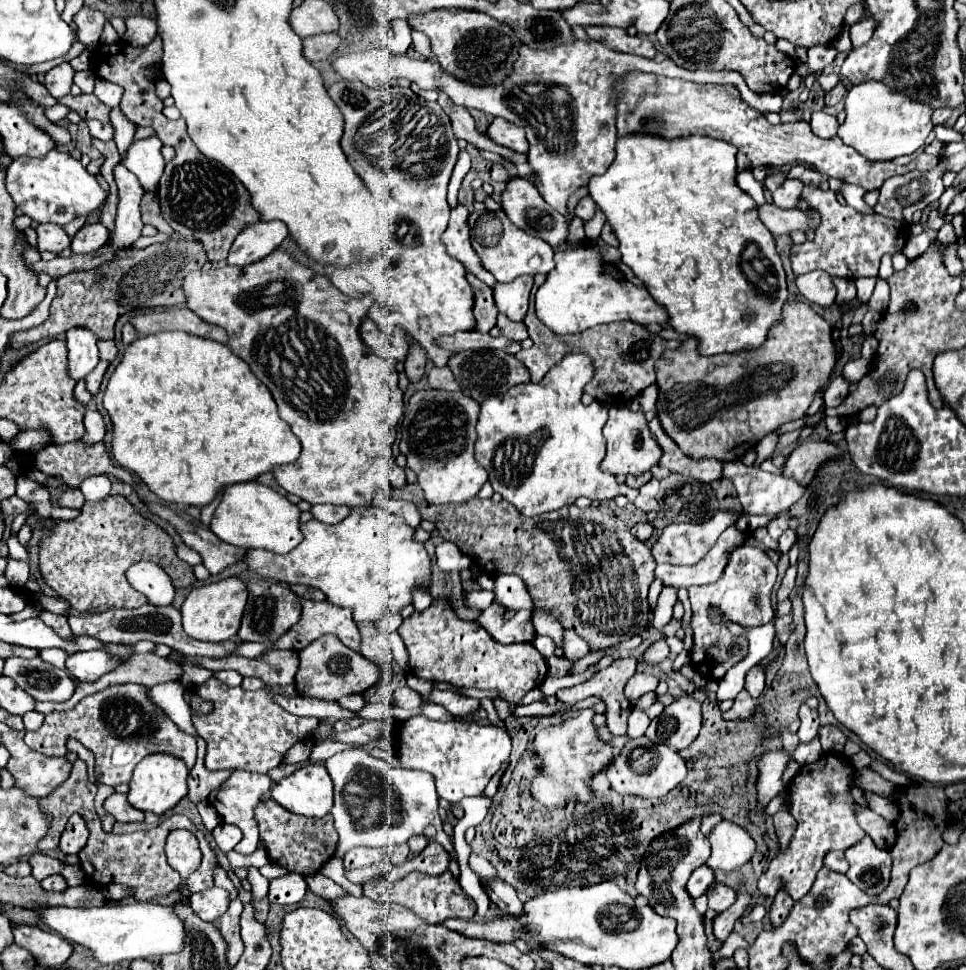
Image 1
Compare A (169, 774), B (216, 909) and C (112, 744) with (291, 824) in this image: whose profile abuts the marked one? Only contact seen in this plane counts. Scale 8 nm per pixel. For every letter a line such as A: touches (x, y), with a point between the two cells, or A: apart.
A: apart
B: apart
C: apart

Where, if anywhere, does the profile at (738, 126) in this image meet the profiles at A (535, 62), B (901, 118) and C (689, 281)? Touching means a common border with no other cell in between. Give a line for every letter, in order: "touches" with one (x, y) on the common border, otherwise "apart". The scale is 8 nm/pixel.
A: touches (680, 79)
B: touches (854, 149)
C: touches (689, 135)

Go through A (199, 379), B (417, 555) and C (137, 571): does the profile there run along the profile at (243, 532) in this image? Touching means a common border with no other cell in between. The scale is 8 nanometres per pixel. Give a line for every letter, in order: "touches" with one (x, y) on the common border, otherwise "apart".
A: touches (238, 482)
B: touches (281, 553)
C: apart

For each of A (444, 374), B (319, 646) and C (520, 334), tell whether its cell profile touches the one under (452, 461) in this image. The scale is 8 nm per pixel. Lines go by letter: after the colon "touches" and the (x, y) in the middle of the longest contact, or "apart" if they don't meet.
A: touches (443, 389)
B: apart
C: apart

